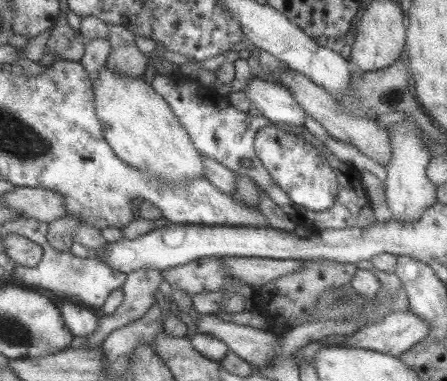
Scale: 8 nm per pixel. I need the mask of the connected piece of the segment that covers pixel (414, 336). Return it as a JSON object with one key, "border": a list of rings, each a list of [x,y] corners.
{"border":[[[392,312],[368,327],[360,327],[336,345],[371,349],[392,357],[410,349],[428,335],[428,322],[412,312]]]}

